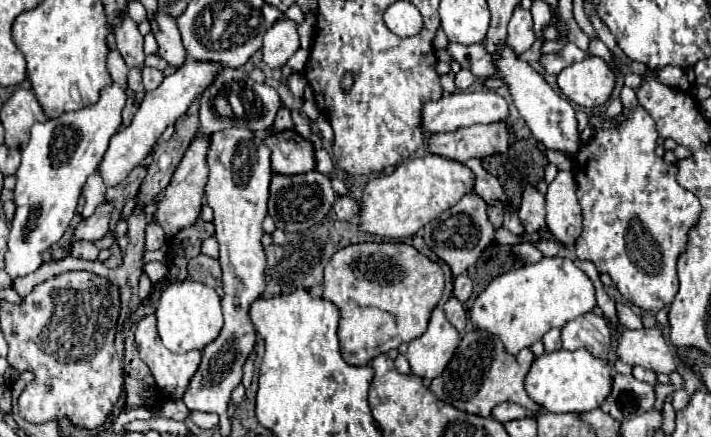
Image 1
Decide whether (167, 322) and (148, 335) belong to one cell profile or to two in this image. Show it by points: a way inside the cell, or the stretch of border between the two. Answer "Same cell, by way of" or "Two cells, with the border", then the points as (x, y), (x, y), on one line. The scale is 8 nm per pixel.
Two cells, with the border (155, 314), (158, 334), (162, 339), (162, 344), (170, 352), (186, 353), (192, 350), (201, 351)

